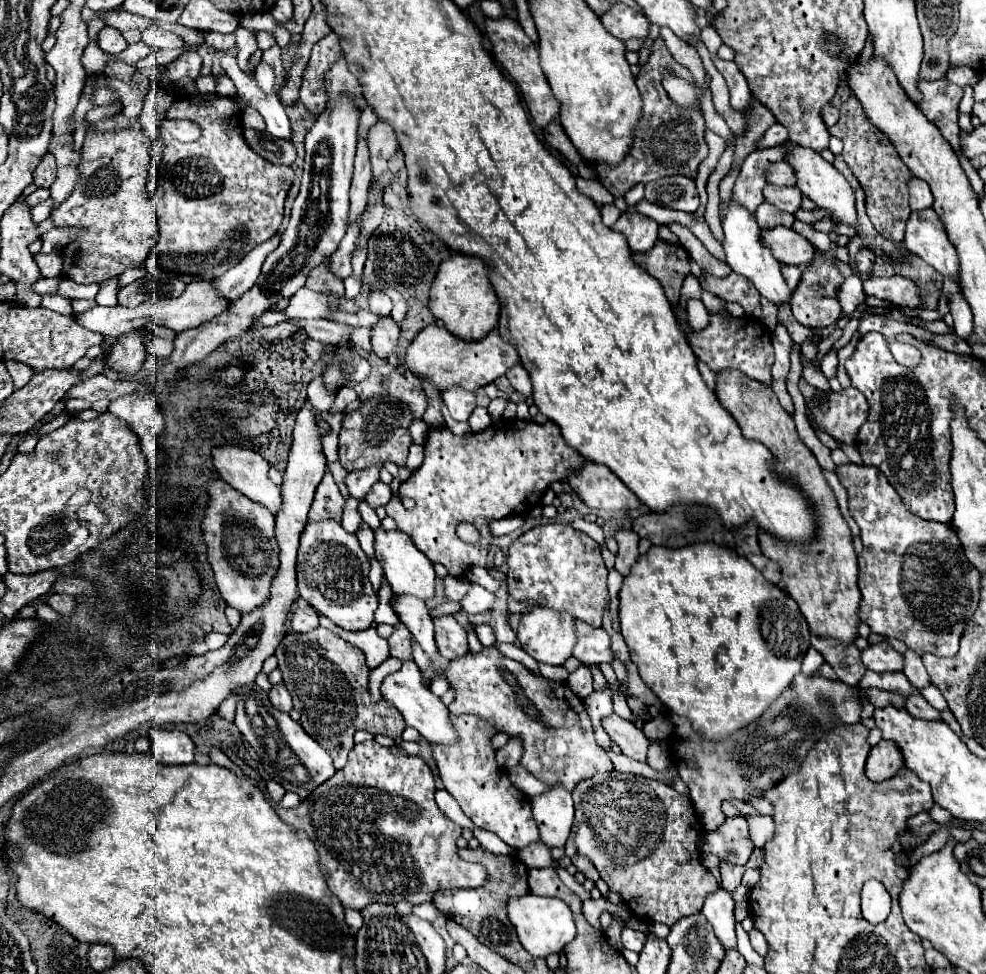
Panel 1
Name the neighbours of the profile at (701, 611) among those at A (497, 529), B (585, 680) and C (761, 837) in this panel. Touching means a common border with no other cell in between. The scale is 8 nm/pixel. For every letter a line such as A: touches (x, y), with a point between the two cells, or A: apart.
A: apart
B: apart
C: apart

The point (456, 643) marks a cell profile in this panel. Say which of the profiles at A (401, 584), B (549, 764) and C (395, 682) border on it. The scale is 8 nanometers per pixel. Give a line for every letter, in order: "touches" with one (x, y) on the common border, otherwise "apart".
A: apart
B: touches (461, 656)
C: apart

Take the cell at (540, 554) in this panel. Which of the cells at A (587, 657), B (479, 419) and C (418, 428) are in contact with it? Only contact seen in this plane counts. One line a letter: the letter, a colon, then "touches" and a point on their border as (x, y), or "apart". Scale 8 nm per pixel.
A: touches (588, 623)
B: apart
C: apart

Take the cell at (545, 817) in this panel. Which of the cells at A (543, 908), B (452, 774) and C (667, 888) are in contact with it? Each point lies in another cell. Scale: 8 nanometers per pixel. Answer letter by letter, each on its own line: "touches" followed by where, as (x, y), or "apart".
A: apart
B: touches (534, 818)
C: touches (573, 809)

